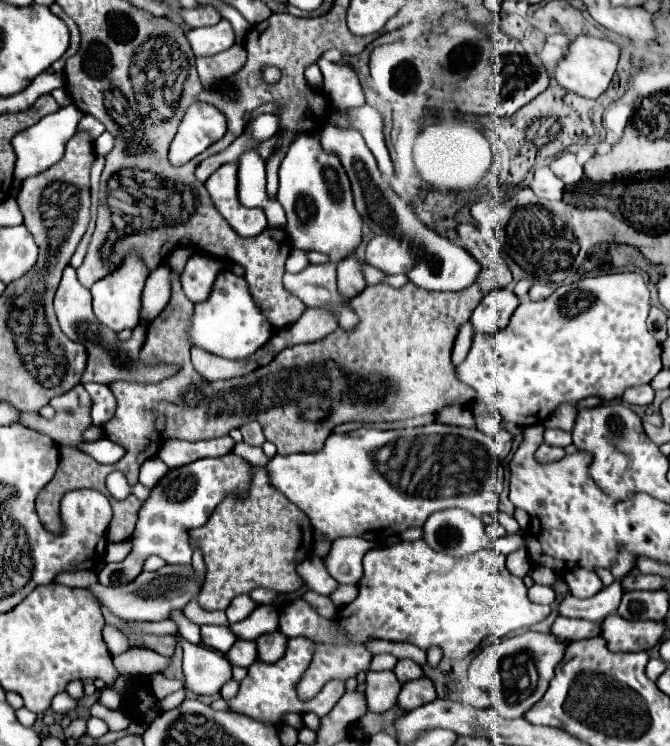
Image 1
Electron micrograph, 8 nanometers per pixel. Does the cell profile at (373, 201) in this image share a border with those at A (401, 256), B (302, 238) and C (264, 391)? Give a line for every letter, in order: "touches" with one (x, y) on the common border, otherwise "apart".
A: touches (401, 240)
B: touches (347, 177)
C: touches (453, 290)

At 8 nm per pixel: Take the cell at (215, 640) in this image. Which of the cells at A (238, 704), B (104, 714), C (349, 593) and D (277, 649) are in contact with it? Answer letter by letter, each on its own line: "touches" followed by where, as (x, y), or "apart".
A: apart
B: apart
C: apart
D: apart

